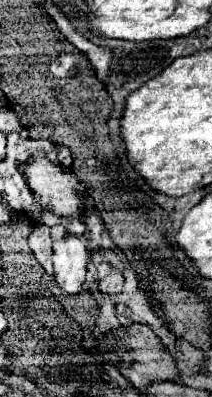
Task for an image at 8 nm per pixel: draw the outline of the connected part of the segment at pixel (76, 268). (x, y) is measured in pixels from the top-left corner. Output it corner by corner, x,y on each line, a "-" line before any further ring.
61,238
53,246
53,268
55,282
67,294
79,294
87,274
89,252
79,238

